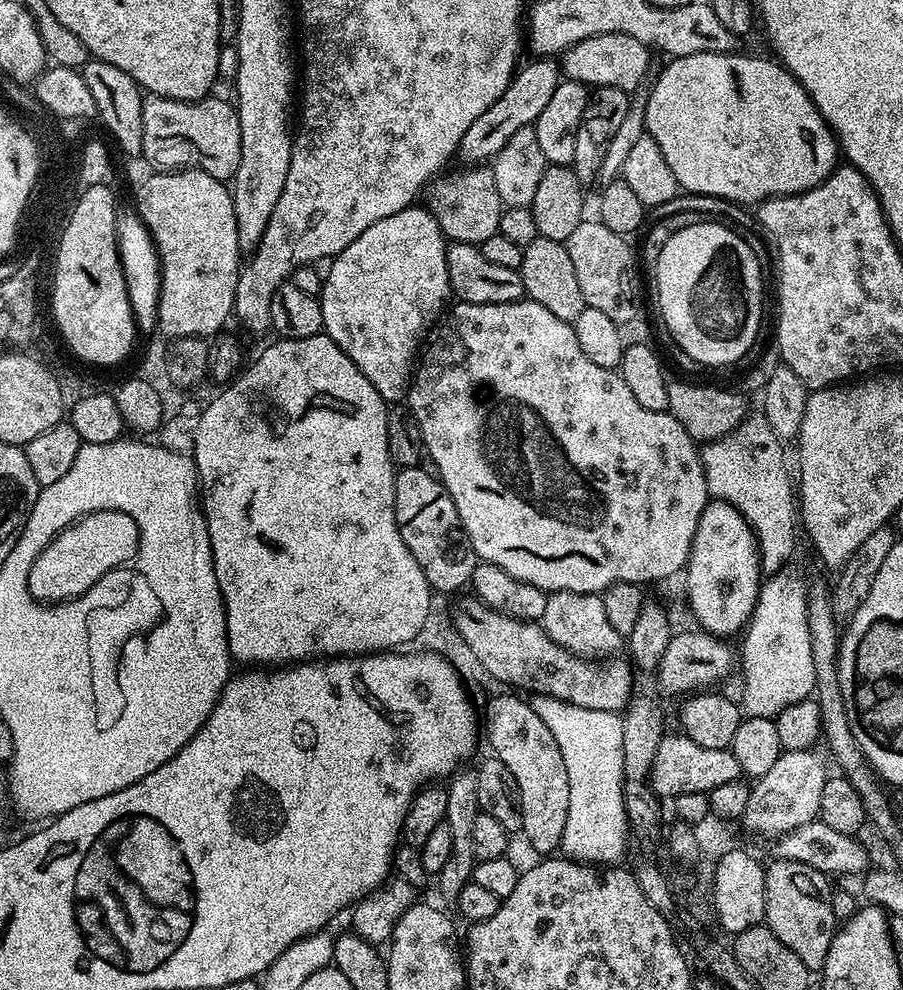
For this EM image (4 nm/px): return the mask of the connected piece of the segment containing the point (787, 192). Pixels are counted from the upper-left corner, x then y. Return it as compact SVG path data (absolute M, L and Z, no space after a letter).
M711 52L710 54L690 54L677 56L667 61L668 65L660 72L652 93L647 93L645 104L645 126L647 135L658 142L658 150L662 150L662 158L666 158L666 166L674 170L674 178L686 193L697 192L700 196L721 196L724 200L733 200L736 204L759 205L761 200L769 200L771 196L797 196L811 188L817 188L824 179L838 167L838 145L832 127L824 121L822 114L814 106L810 94L798 81L788 73L787 68L775 59L767 60L764 56L740 56L731 52Z

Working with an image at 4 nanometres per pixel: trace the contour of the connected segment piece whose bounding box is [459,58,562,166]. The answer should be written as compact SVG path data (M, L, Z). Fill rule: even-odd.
M532 58L532 61L526 64L517 67L516 74L510 86L506 86L502 98L498 98L498 102L490 106L486 114L474 118L470 130L462 134L459 155L464 156L465 165L480 166L495 158L517 130L535 125L538 114L542 114L543 108L550 103L554 90L558 90L562 79L562 68L555 59Z

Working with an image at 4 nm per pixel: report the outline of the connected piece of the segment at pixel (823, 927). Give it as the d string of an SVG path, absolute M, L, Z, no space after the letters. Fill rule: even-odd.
M776 858L773 861L764 870L766 910L763 923L776 935L778 942L782 942L782 946L790 946L790 950L802 958L809 973L819 973L838 927L831 910L833 889L828 888L829 877L814 870L814 866L806 866L797 860Z

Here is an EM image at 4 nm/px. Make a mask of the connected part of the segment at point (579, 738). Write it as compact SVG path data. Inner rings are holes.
M533 693L528 701L558 743L569 779L569 809L561 851L569 859L594 866L619 863L630 838L624 802L623 717L612 711L574 706L549 695Z

